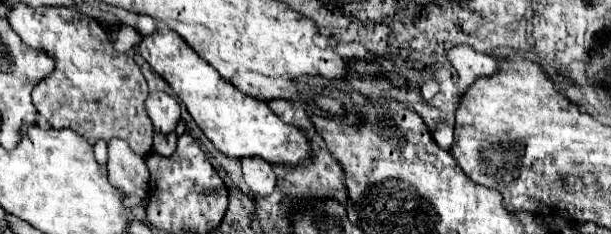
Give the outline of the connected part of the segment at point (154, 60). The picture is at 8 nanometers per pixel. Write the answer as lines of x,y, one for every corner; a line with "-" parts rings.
157,27
151,35
143,37
137,45
143,59
151,69
165,79
165,83
175,91
175,95
185,103
189,115
197,127
207,135
207,139
227,157
261,157
269,163
297,165
307,161
311,151
307,137
295,127
283,123
265,101
239,93
231,83
227,83
211,65
207,65
197,53
171,29

